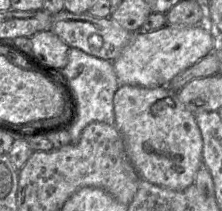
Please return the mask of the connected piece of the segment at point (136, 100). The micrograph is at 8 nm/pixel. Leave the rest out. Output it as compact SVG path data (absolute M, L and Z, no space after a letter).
M120 85L113 97L115 127L121 133L127 156L141 179L181 191L194 184L203 162L203 140L195 116L168 86Z

